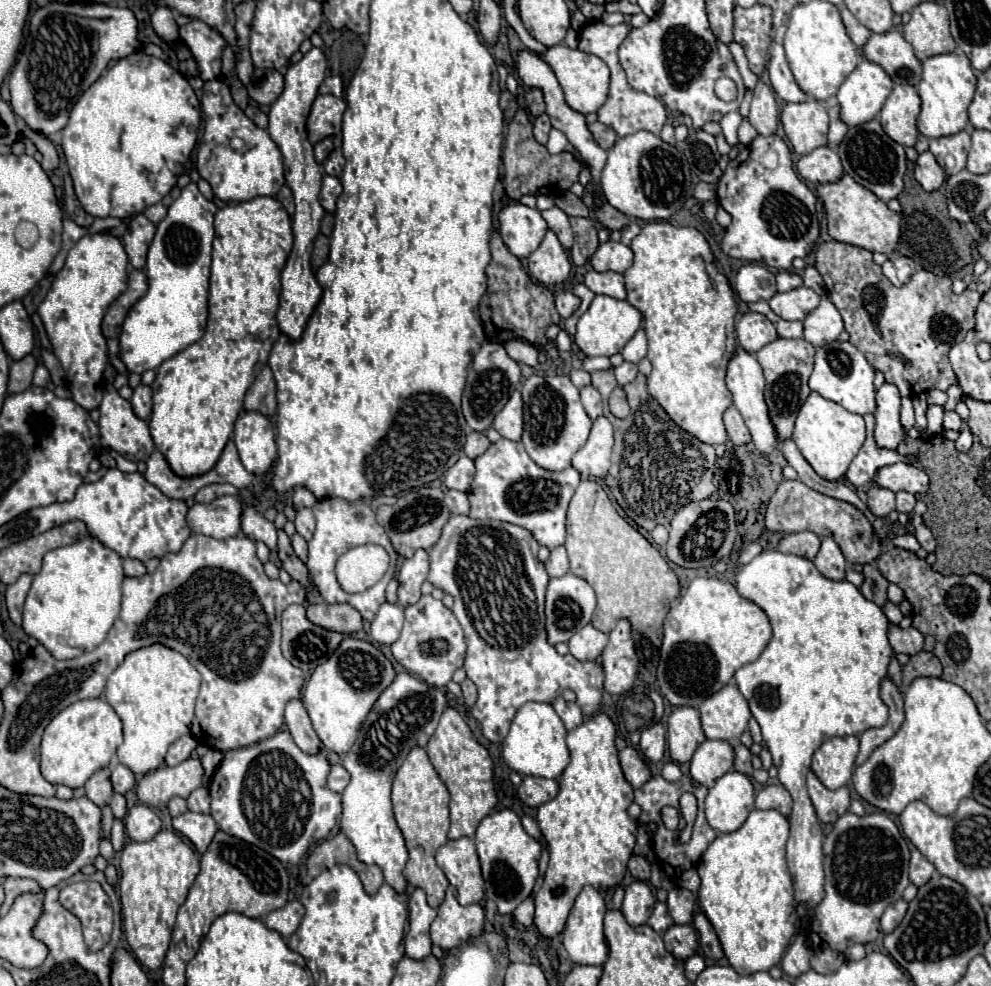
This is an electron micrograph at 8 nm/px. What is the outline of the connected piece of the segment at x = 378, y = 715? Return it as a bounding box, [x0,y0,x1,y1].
[340,672,446,894]

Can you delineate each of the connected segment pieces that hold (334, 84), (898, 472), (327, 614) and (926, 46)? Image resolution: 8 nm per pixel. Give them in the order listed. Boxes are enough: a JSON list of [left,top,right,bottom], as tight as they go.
[[318,76,344,97],[876,462,928,494],[308,604,362,634],[904,2,956,62]]

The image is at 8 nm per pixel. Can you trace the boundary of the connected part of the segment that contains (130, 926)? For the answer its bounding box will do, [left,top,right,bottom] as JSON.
[120,830,200,970]

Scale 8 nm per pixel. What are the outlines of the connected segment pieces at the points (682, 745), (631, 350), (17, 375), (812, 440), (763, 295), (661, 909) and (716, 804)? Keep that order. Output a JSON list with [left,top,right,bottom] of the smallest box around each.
[[668,706,706,762],[622,328,648,364],[8,356,36,394],[792,392,866,480],[736,264,776,302],[646,902,674,932],[706,770,754,832]]

